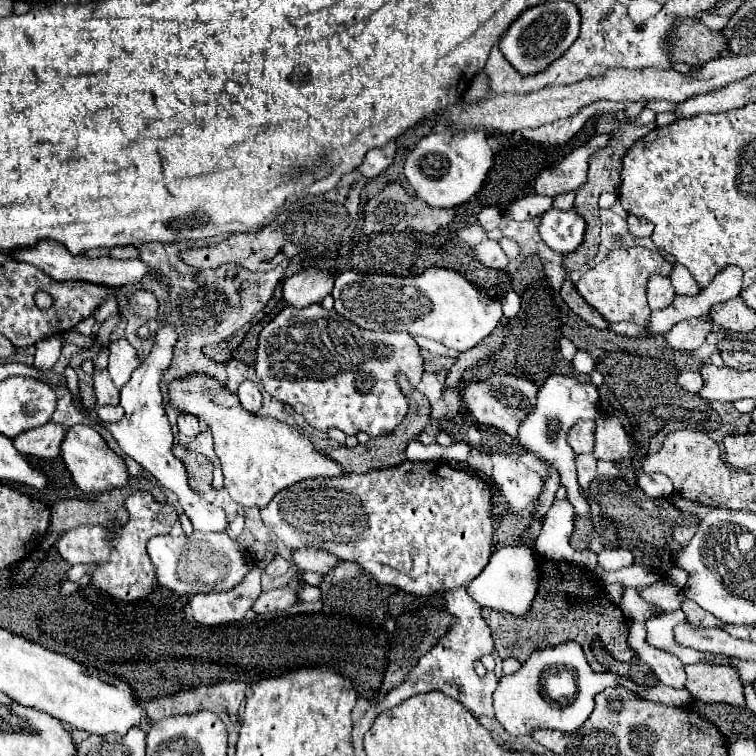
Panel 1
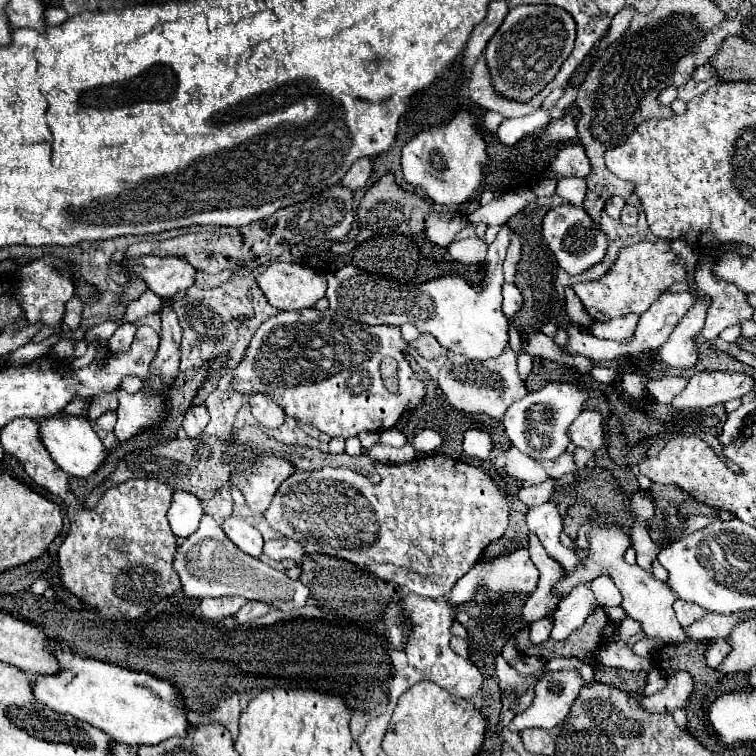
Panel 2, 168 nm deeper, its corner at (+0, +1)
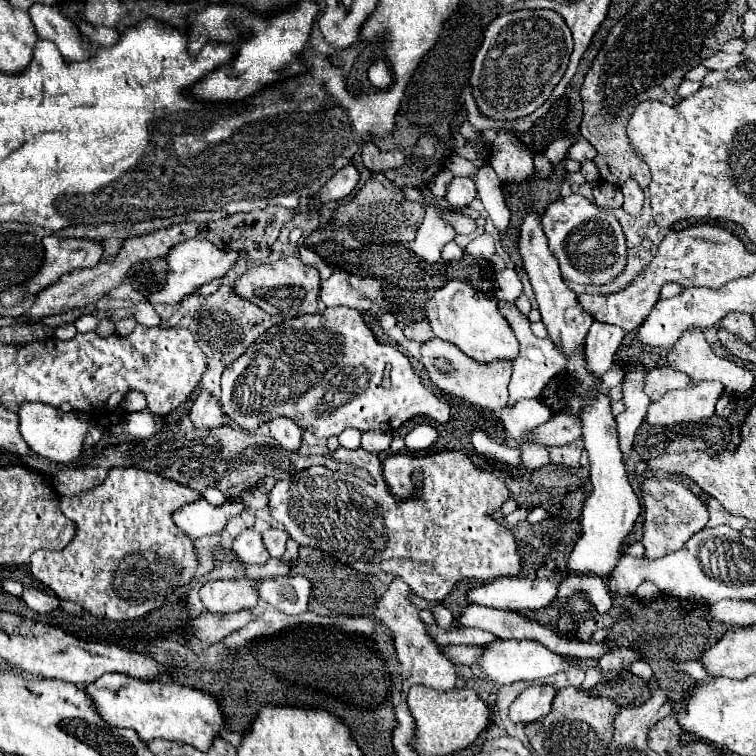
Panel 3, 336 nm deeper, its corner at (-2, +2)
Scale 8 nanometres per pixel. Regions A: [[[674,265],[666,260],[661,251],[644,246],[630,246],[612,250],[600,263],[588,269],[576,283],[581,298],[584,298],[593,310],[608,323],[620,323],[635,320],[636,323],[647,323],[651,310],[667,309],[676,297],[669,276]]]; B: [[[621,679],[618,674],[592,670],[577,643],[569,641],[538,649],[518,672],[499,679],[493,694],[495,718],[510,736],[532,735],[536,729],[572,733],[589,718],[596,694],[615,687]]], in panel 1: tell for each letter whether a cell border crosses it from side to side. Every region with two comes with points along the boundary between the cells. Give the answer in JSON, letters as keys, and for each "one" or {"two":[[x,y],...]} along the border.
{"A":{"two":[[668,277],[654,274],[648,280],[646,285],[646,301],[651,309]]},"B":"one"}

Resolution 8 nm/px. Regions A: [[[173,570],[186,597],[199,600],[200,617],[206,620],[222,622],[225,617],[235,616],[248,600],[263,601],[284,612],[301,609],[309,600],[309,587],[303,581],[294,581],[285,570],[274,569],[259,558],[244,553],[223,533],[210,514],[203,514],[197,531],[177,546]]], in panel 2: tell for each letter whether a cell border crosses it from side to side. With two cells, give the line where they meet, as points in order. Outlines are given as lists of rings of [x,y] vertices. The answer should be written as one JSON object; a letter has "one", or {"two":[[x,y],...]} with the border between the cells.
{"A":{"two":[[199,600],[207,596],[215,597],[222,595],[239,595],[247,600]]}}

